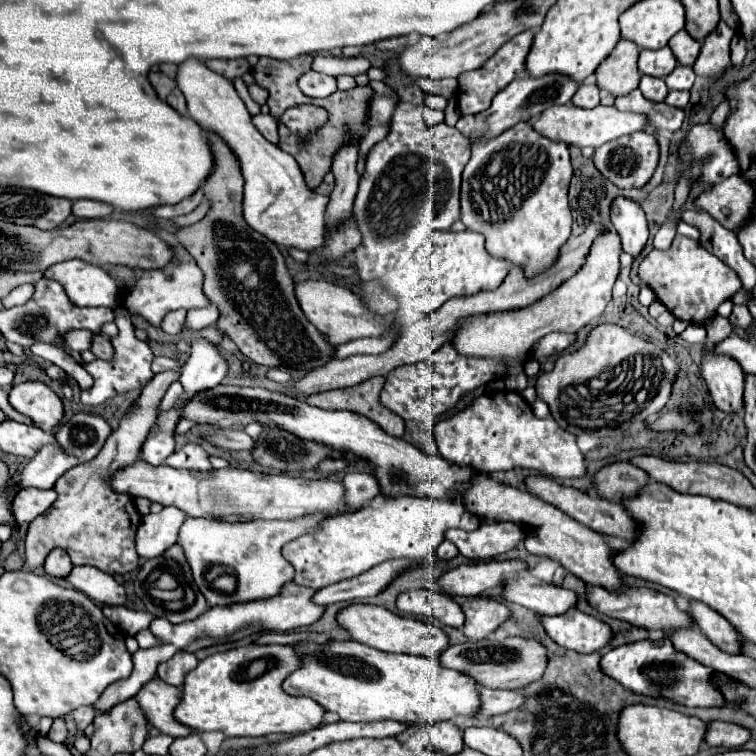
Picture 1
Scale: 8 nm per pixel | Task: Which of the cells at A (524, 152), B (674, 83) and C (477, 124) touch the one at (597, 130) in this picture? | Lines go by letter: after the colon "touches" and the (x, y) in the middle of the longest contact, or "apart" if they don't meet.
A: touches (549, 137)
B: apart
C: touches (550, 107)

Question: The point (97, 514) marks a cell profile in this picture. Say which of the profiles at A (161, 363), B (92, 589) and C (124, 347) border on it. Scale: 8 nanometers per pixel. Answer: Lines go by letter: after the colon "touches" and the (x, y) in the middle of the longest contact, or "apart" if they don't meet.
A: touches (167, 370)
B: touches (94, 567)
C: touches (148, 381)

